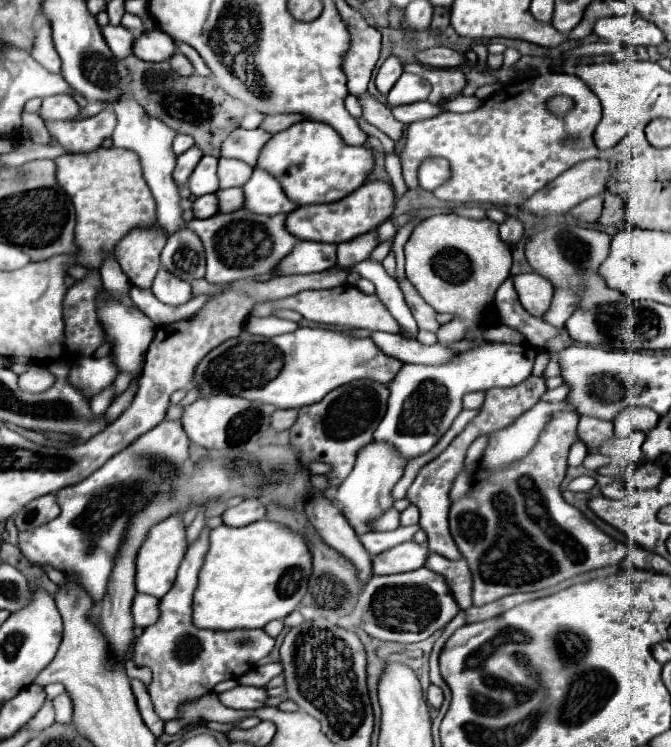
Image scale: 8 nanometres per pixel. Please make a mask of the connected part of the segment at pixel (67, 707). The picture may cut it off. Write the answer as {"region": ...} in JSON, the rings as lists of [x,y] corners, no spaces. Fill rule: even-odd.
{"region":[[[66,692],[54,698],[54,708],[56,708],[56,722],[70,722],[72,720],[72,700],[68,698]]]}

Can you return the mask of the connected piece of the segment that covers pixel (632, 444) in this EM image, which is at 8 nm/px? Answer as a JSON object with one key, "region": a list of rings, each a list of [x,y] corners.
{"region":[[[580,416],[577,426],[578,438],[590,448],[606,456],[624,456],[630,462],[642,462],[642,442],[646,432],[634,432],[624,440],[616,440],[612,434],[614,426],[610,420],[596,420],[592,416]]]}

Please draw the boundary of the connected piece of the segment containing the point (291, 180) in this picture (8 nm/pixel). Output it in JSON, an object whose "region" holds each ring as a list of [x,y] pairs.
{"region":[[[314,120],[298,122],[288,130],[274,134],[272,140],[262,148],[258,160],[258,168],[274,174],[288,198],[298,206],[342,200],[364,184],[372,166],[374,156],[368,148],[344,144],[332,126]]]}

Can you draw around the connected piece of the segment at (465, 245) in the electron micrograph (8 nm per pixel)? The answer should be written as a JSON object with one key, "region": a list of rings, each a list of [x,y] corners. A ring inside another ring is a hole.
{"region":[[[438,214],[432,218],[426,218],[420,222],[420,226],[416,226],[404,246],[404,254],[406,254],[406,278],[414,284],[414,288],[420,292],[420,296],[436,310],[436,312],[448,312],[454,314],[452,322],[442,324],[440,330],[436,332],[438,342],[456,342],[456,338],[464,338],[468,330],[476,328],[476,326],[484,326],[490,316],[492,310],[486,310],[492,306],[494,302],[494,294],[498,290],[498,286],[510,276],[510,266],[512,266],[512,254],[510,248],[500,240],[498,236],[498,224],[484,218],[484,220],[470,220],[458,214]],[[434,268],[464,268],[464,272],[454,274],[454,280],[444,280],[438,272],[434,272]]]}

